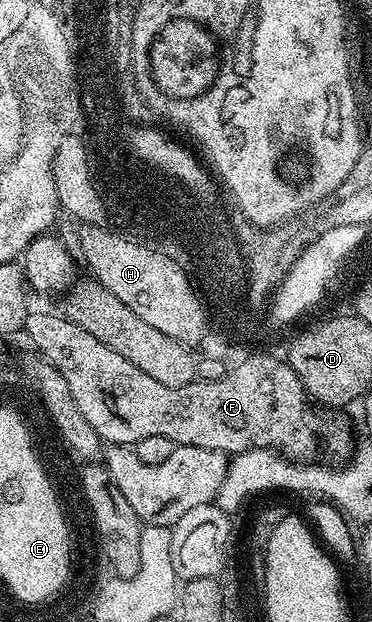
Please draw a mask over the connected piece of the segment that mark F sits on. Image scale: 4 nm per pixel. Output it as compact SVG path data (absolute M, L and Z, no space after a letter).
M30 312L29 318L25 320L23 330L24 336L29 336L29 341L34 345L36 352L44 357L46 361L51 362L59 371L59 375L63 375L63 379L67 379L67 387L71 391L71 399L75 399L75 407L79 407L79 411L83 411L83 419L87 419L87 423L91 423L91 427L95 427L95 431L100 435L102 442L111 445L128 445L135 447L139 443L139 439L148 439L151 435L163 435L163 439L171 439L174 445L190 445L191 447L207 447L211 451L219 451L226 455L236 455L245 453L249 449L272 449L281 451L284 445L294 445L297 449L306 449L307 452L317 452L322 462L337 463L342 459L348 458L351 453L351 446L354 444L353 437L349 434L349 425L341 417L336 417L336 412L319 411L323 413L312 413L309 410L311 406L310 398L302 388L297 388L297 381L293 379L293 373L285 366L278 365L277 361L269 360L266 357L259 357L256 360L245 362L245 365L237 369L232 377L227 377L225 381L220 381L216 385L192 385L192 388L181 389L180 392L169 392L163 384L157 380L151 379L151 375L143 375L143 371L139 371L139 367L135 367L135 363L127 363L127 359L123 359L123 355L119 355L119 351L111 351L111 347L107 347L103 343L99 343L99 339L95 339L95 335L87 335L87 331L83 331L83 327L79 327L75 323L71 323L64 315L57 317L53 313L37 313Z

